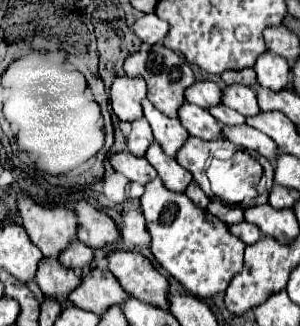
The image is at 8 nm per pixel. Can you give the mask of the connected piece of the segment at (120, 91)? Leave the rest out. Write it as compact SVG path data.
M117 76L111 86L111 106L113 112L121 122L131 122L131 120L141 120L143 118L143 108L141 102L145 100L145 80L139 78L129 78L129 76Z

